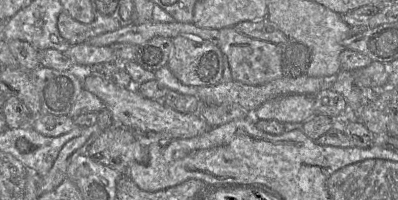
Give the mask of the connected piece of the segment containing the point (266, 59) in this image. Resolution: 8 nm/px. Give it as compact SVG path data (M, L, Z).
M233 27L219 30L219 49L227 56L232 80L245 85L257 86L283 76L283 46L250 38Z

